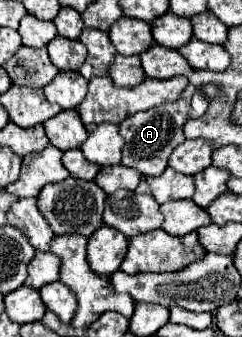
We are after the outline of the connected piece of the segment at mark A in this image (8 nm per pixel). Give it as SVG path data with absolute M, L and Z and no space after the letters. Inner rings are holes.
M189 84L185 88L185 94L181 94L181 98L177 102L157 106L157 108L147 110L147 112L137 112L137 114L125 118L119 124L121 136L125 138L125 146L123 146L123 164L125 166L135 168L143 176L159 176L159 174L163 174L163 170L167 168L167 160L171 156L171 150L175 150L185 140L183 126L185 126L191 96L193 96L195 90L197 88L193 84Z

